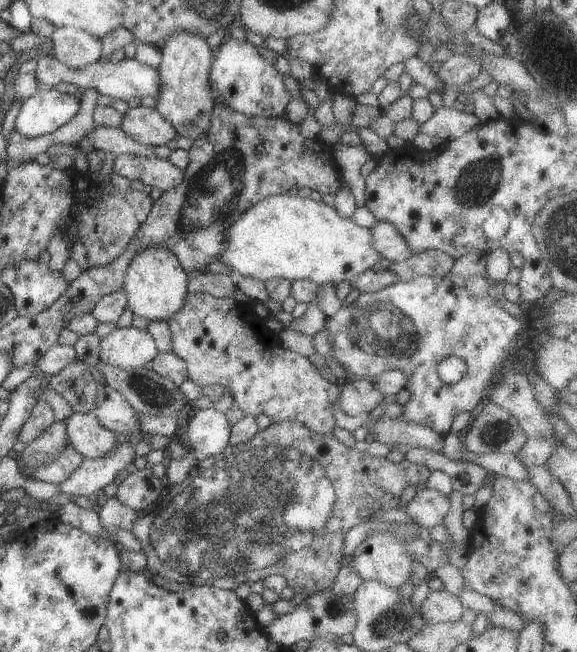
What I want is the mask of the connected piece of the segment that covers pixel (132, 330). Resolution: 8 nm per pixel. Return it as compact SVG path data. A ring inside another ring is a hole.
M133 325L117 327L99 342L99 360L121 369L143 367L158 353L152 334Z

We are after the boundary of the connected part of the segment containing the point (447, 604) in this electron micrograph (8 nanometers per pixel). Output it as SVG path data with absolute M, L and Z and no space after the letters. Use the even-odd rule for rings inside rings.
M446 590L431 591L420 610L428 624L458 621L466 611L460 596Z

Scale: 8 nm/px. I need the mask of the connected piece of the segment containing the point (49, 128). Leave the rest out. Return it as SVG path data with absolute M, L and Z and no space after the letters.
M42 88L23 102L15 129L28 138L54 132L70 122L80 107L81 100L75 95Z

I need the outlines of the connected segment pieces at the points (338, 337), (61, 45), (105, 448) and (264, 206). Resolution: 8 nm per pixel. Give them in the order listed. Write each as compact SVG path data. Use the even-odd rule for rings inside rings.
M426 275L415 276L411 279L400 280L389 287L383 288L382 290L373 292L373 293L362 293L354 302L349 304L347 307L342 305L339 310L332 315L331 317L326 317L325 326L329 331L329 339L333 343L330 345L331 355L338 364L341 364L347 373L348 378L360 378L360 379L369 379L373 380L377 378L380 373L384 371L389 371L392 369L398 369L404 371L409 376L409 384L407 386L408 389L411 390L411 400L404 405L404 410L402 411L401 416L398 419L404 419L408 422L413 422L416 424L423 424L424 426L433 428L439 435L444 433L448 433L450 430L450 426L452 424L452 420L454 420L454 416L458 413L468 410L475 414L481 406L485 403L487 395L493 389L495 385L498 385L500 382L500 370L502 370L502 366L508 362L508 360L514 360L516 358L516 354L521 346L526 347L527 344L525 342L525 330L528 328L527 319L516 319L514 316L505 312L502 308L500 308L499 304L496 302L493 295L490 295L483 299L474 298L474 296L470 296L466 287L456 286L452 279L448 277L429 277ZM512 340L518 341L517 346L512 346ZM450 355L454 355L464 359L467 364L467 374L464 375L461 381L457 383L453 383L452 385L446 385L442 382L439 374L437 373L437 368L439 362L442 362L444 358L449 357Z
M56 27L51 35L55 57L70 68L80 68L102 58L101 40L74 27Z
M74 413L65 422L68 442L86 459L105 457L118 444L115 433L102 427L95 414Z
M296 193L270 195L258 201L227 230L227 241L218 261L233 268L235 278L252 276L264 282L273 278L285 278L292 282L308 279L319 285L328 282L337 284L342 280L352 282L383 258L373 245L372 228L358 225L352 217L344 218L333 206L323 203L317 196L304 199Z

